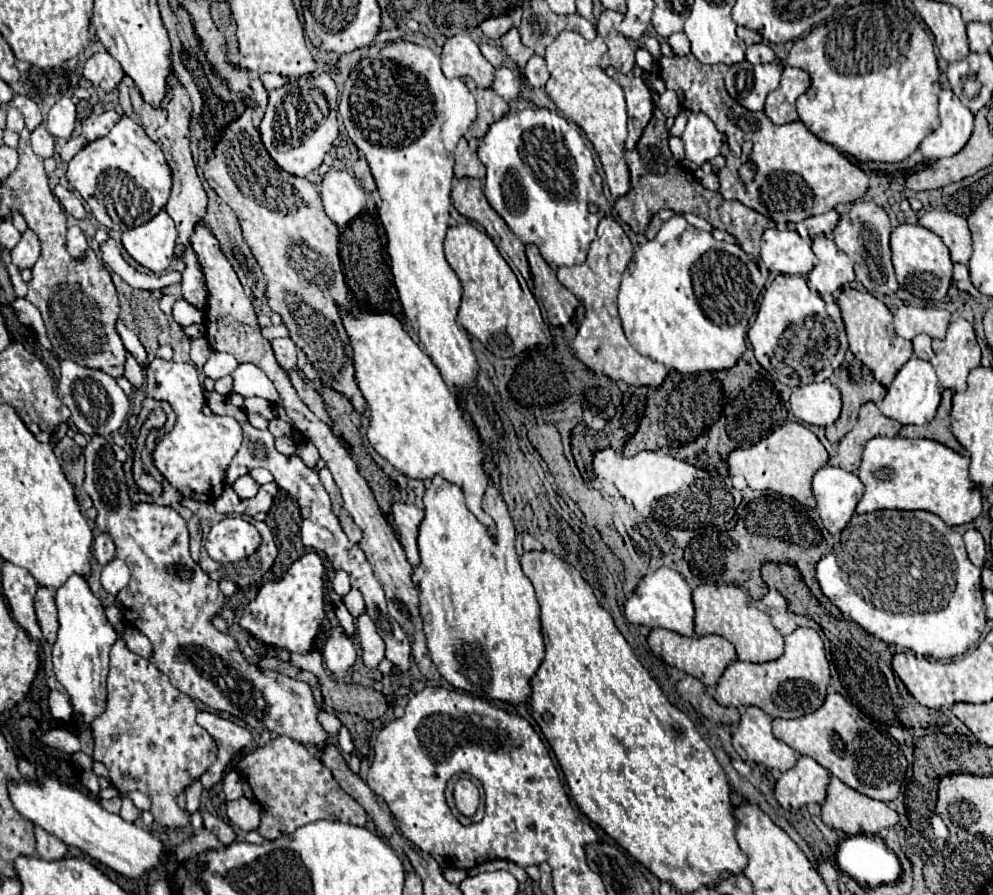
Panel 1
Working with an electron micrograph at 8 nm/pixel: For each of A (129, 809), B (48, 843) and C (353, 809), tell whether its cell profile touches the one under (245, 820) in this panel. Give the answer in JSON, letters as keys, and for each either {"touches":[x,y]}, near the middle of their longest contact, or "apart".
{"A":"apart","B":"apart","C":{"touches":[257,807]}}

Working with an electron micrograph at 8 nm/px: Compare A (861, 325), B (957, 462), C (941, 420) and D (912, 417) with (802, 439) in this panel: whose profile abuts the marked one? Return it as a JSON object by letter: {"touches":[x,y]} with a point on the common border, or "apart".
{"A":"apart","B":"apart","C":"apart","D":"apart"}

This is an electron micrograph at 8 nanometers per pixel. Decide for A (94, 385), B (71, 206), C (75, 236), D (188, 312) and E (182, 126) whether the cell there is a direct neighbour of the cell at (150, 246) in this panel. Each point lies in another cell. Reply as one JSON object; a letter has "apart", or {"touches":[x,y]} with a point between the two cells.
{"A":"apart","B":"apart","C":"apart","D":"apart","E":{"touches":[176,229]}}

